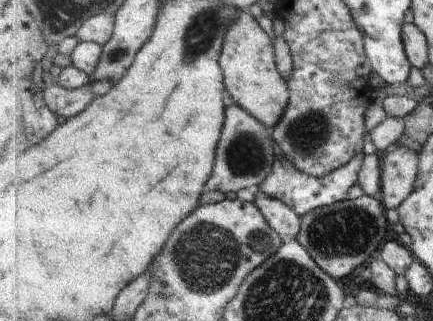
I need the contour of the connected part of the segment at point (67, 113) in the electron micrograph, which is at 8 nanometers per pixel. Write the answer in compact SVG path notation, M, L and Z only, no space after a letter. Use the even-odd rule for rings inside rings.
M51 82L49 85L44 85L42 94L45 105L57 116L64 117L65 120L84 113L96 99L89 85L75 91L67 91L55 82Z

